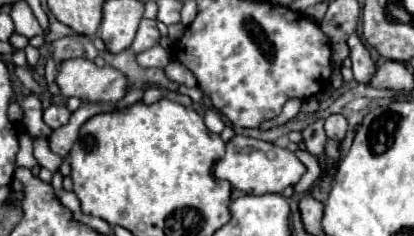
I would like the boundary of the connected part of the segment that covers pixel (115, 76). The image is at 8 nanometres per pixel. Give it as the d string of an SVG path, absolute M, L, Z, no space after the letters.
M68 59L60 63L56 83L64 97L116 103L126 95L128 77L110 65L96 67L88 59Z

